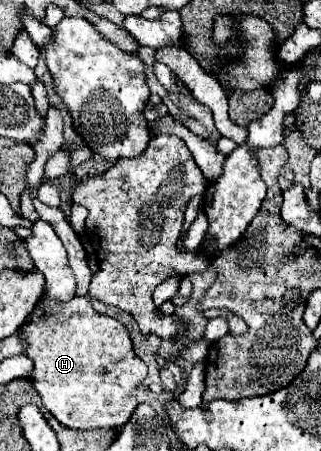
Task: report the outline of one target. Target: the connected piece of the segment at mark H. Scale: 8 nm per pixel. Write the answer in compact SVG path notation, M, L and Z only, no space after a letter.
M41 295L17 333L25 339L25 355L35 365L31 383L61 425L92 430L119 428L129 421L137 409L135 393L147 375L147 365L135 355L129 331L117 319L99 315L87 297L59 303Z

